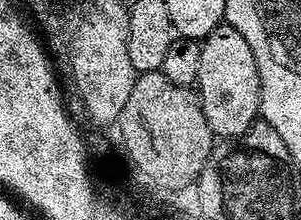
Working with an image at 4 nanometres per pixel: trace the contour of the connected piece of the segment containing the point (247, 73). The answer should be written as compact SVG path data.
M221 24L202 39L201 72L197 83L199 102L205 112L205 120L211 126L212 135L220 139L240 138L260 117L259 73L257 60L253 60L253 48L237 28Z

